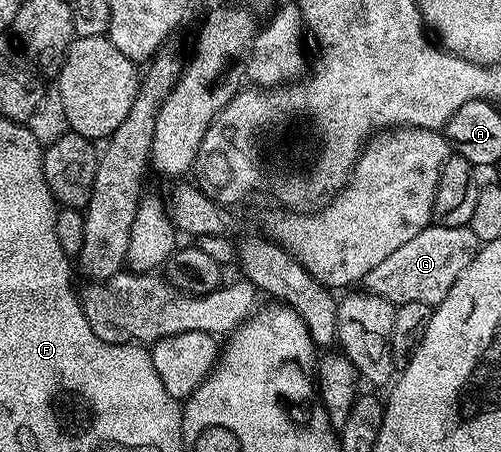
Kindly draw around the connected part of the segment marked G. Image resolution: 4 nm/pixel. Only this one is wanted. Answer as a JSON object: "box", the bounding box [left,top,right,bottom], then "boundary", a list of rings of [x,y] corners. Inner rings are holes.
{"box":[362,224,481,308],"boundary":[[[429,224],[425,230],[418,232],[418,236],[414,236],[414,240],[409,240],[391,256],[386,256],[378,268],[370,268],[362,283],[363,289],[396,306],[426,304],[435,308],[444,299],[446,292],[454,288],[454,280],[462,276],[466,264],[474,260],[481,245],[467,226],[446,228]]]}

